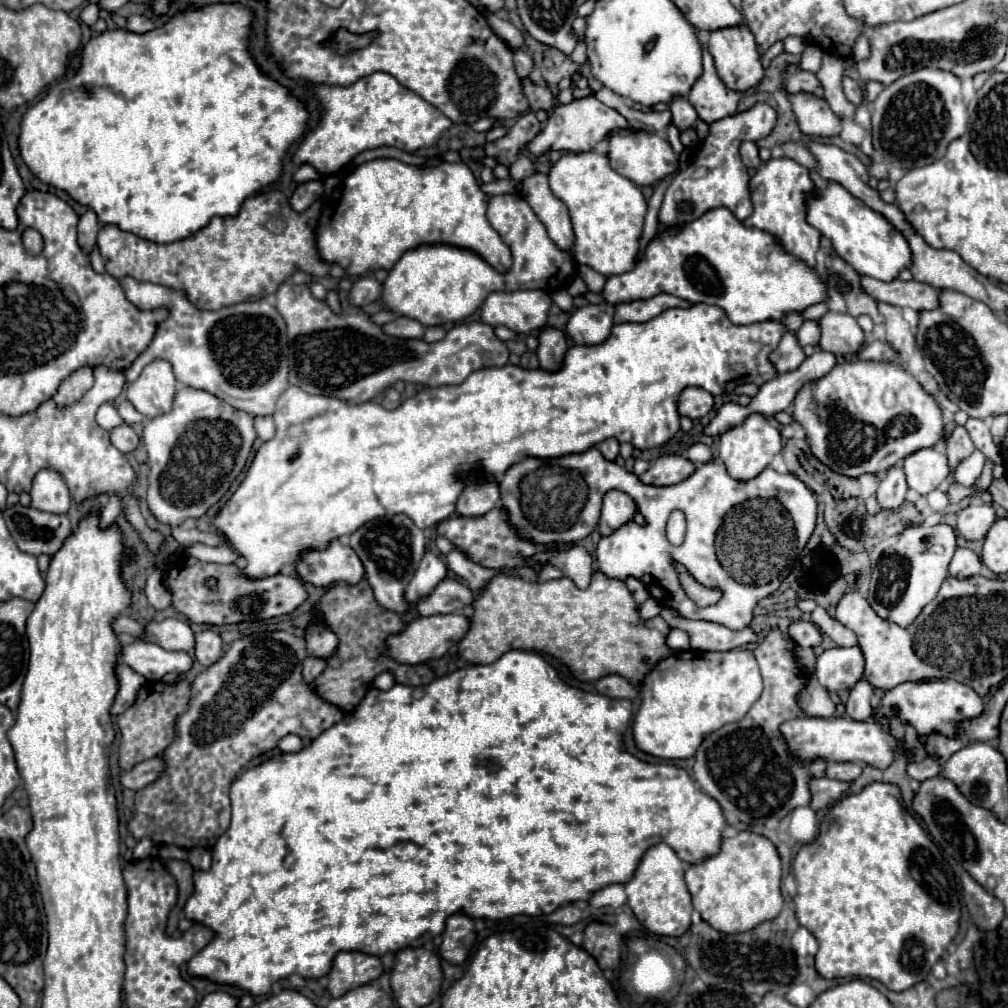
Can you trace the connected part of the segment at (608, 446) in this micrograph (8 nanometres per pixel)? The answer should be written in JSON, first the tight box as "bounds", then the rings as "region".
{"bounds":[597,438,619,460],"region":[[[609,438],[609,440],[605,440],[605,442],[601,442],[601,444],[597,444],[597,448],[599,448],[599,452],[603,454],[603,458],[605,460],[615,460],[617,458],[617,454],[619,454],[619,442],[615,440],[615,438]]]}

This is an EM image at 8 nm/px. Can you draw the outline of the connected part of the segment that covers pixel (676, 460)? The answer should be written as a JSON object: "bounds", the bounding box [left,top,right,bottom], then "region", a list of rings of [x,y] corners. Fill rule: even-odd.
{"bounds":[639,456,695,486],"region":[[[661,456],[657,458],[645,474],[639,476],[643,484],[649,486],[673,486],[683,482],[687,476],[691,476],[695,470],[695,464],[681,456]]]}

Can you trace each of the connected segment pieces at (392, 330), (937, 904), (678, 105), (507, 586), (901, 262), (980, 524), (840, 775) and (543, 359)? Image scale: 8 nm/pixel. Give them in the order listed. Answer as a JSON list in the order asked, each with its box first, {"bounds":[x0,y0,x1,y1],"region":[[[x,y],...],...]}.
[{"bounds":[383,316,425,340],"region":[[[399,316],[397,320],[385,324],[383,332],[389,334],[389,336],[397,336],[397,338],[405,338],[407,340],[407,338],[421,338],[423,332],[425,332],[425,326],[419,324],[417,320]]]},{"bounds":[795,782,961,992],"region":[[[873,782],[865,786],[859,794],[849,794],[843,800],[839,800],[831,812],[827,814],[827,824],[821,826],[819,836],[801,846],[797,856],[795,856],[795,882],[797,882],[797,896],[795,896],[795,906],[797,906],[797,920],[801,926],[805,926],[819,942],[819,952],[815,956],[815,968],[823,978],[845,978],[845,976],[869,976],[873,980],[883,982],[887,988],[893,988],[895,992],[907,990],[909,986],[915,986],[921,982],[921,978],[927,978],[931,972],[931,966],[943,956],[947,944],[953,940],[957,934],[959,926],[959,916],[961,916],[961,904],[959,904],[959,886],[953,876],[953,870],[949,868],[947,860],[941,856],[939,848],[931,842],[930,836],[923,827],[915,822],[916,819],[910,815],[902,806],[901,801],[895,794],[891,784],[885,782]]]},{"bounds":[669,96,697,132],"region":[[[675,96],[673,100],[671,100],[671,106],[669,106],[669,110],[671,110],[671,124],[679,130],[679,132],[685,132],[687,128],[691,128],[695,122],[697,122],[697,112],[695,112],[695,108],[689,104],[689,100],[687,98],[683,98],[683,96]]]},{"bounds":[457,572,671,684],"region":[[[499,572],[485,584],[485,588],[473,600],[473,616],[469,616],[469,624],[471,624],[469,632],[459,642],[459,650],[457,650],[457,654],[465,662],[491,664],[501,654],[515,648],[513,642],[517,638],[519,642],[517,648],[543,652],[557,658],[561,664],[565,664],[571,670],[575,678],[583,682],[597,680],[605,674],[619,674],[631,684],[639,684],[661,658],[667,658],[671,654],[671,650],[665,646],[669,624],[661,616],[641,622],[637,614],[637,604],[631,592],[627,590],[625,582],[605,578],[605,574],[601,572],[593,574],[587,590],[579,590],[569,578],[559,578],[549,582],[527,582],[519,576]]]},{"bounds":[807,182,913,282],"region":[[[831,182],[827,188],[817,188],[817,194],[809,198],[807,222],[815,226],[823,236],[827,236],[833,242],[837,254],[861,276],[891,282],[903,270],[911,268],[913,252],[909,240],[883,214],[871,210],[865,202],[851,196],[841,184]]]},{"bounds":[957,502,997,540],"region":[[[973,502],[967,508],[957,512],[957,530],[967,540],[981,540],[993,526],[995,518],[997,518],[997,514],[995,514],[993,506]]]},{"bounds":[825,762,861,782],"region":[[[829,762],[825,776],[841,782],[851,782],[861,774],[861,766],[855,762]]]},{"bounds":[537,328,567,370],"region":[[[543,328],[539,334],[537,356],[543,370],[553,370],[553,366],[561,366],[561,358],[567,350],[567,338],[557,328]]]}]

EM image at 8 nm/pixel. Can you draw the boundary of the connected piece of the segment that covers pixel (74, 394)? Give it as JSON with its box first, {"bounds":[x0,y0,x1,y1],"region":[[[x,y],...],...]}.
{"bounds":[53,366,93,406],"region":[[[83,366],[61,382],[53,400],[59,406],[69,406],[77,402],[77,398],[81,398],[81,394],[85,394],[85,390],[89,390],[91,386],[93,386],[93,370],[89,366]]]}

